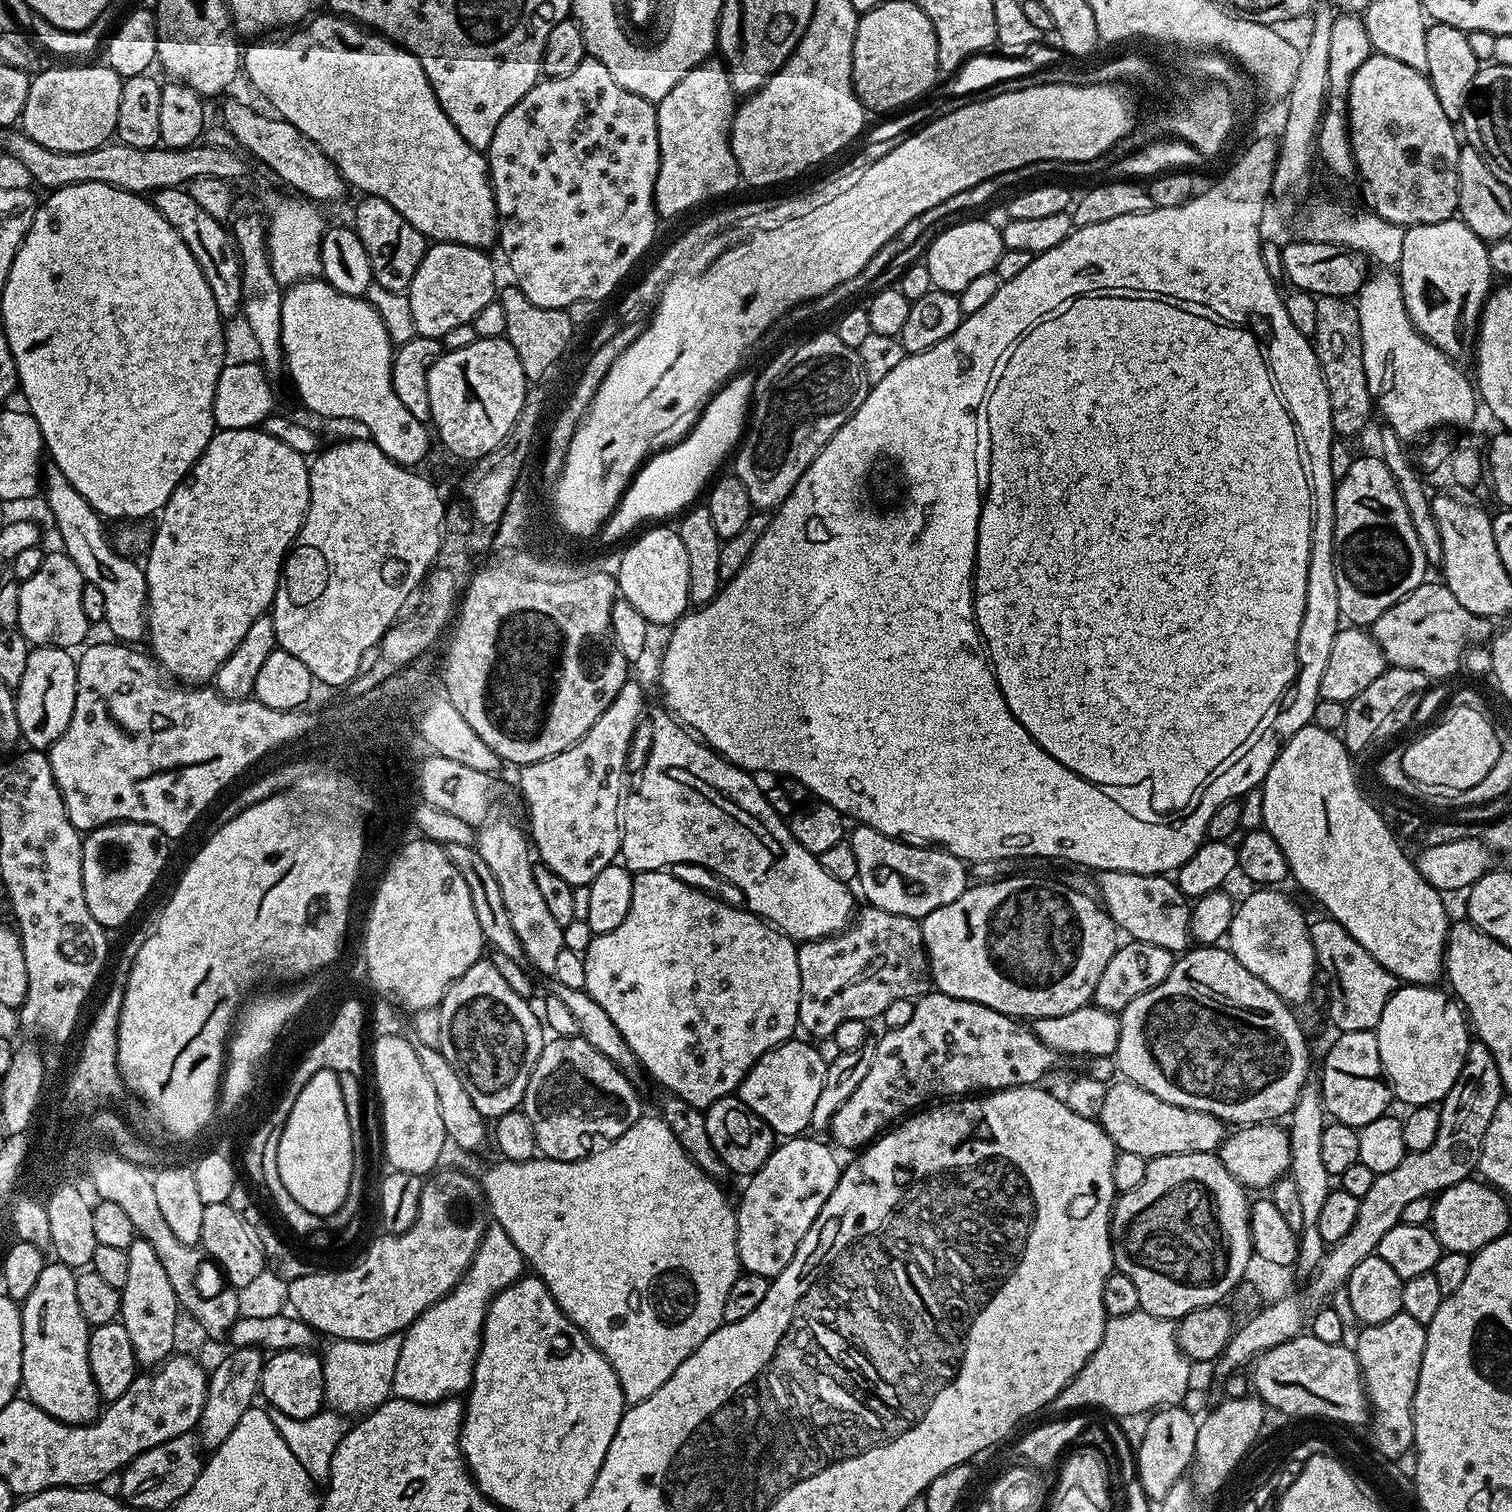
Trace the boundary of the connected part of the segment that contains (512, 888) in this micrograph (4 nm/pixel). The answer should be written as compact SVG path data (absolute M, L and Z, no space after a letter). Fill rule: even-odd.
M492 818L479 829L474 843L502 890L506 911L510 913L510 922L514 924L514 928L520 930L518 934L522 934L524 938L532 938L532 952L540 952L542 960L542 956L554 956L554 952L565 947L563 928L558 926L558 922L554 922L546 901L542 899L538 890L538 882L534 882L534 860L530 855L530 840L525 829L521 825L520 828L508 820Z

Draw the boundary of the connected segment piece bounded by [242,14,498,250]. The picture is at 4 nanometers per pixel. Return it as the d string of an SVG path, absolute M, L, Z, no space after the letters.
M335 14L324 15L313 15L307 22L301 23L295 30L289 31L292 33L282 37L281 40L260 38L249 43L252 45L249 48L247 45L242 52L243 75L245 77L248 75L249 82L272 103L273 110L271 109L271 111L279 119L293 124L298 131L306 134L306 138L310 138L310 142L314 142L324 151L326 158L330 158L330 162L334 162L334 166L342 174L345 185L352 187L353 184L364 196L377 196L390 202L390 206L394 206L394 210L398 210L398 214L402 214L402 218L406 218L406 222L414 225L429 241L461 244L481 250L491 249L491 244L493 247L498 240L498 221L496 199L492 193L492 178L488 175L487 155L467 144L462 138L462 134L458 134L454 122L450 122L450 118L446 118L446 114L426 78L426 70L422 70L422 62L418 62L418 58L414 58L414 54L410 54L405 48L352 20L346 20L343 16Z

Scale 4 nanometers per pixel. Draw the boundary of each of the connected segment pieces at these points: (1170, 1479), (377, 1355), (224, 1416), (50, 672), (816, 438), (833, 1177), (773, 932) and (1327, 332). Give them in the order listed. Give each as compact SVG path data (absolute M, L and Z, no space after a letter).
M1167 1405L1157 1409L1142 1434L1140 1444L1137 1443L1136 1478L1143 1486L1144 1493L1151 1501L1159 1502L1172 1489L1174 1482L1180 1480L1193 1465L1196 1454L1197 1426L1199 1421L1181 1405Z
M395 1332L378 1340L333 1339L322 1354L324 1398L331 1411L343 1416L364 1414L381 1406L391 1397L394 1372L402 1350L404 1335Z
M232 1348L217 1362L216 1369L211 1369L198 1425L198 1439L205 1449L214 1450L222 1446L222 1442L230 1438L234 1426L242 1422L242 1414L254 1407L255 1400L252 1399L258 1396L260 1371L265 1359L265 1353L258 1348Z
M33 647L26 662L26 674L22 674L22 682L14 689L18 726L29 749L47 750L66 734L66 726L70 726L74 714L76 661L77 657L67 648Z
M832 330L820 332L817 336L812 336L809 340L804 340L801 344L796 344L793 348L788 348L785 352L778 353L769 362L768 368L764 368L761 372L758 372L756 376L756 388L752 391L753 401L750 405L750 415L746 421L746 431L734 452L734 460L736 456L734 475L742 482L742 486L746 486L746 494L750 494L750 502L753 506L760 510L775 510L779 508L780 503L794 490L798 478L802 478L802 474L806 474L810 462L814 462L814 458L824 449L826 442L830 442L830 438L834 438L836 431L851 418L854 410L858 410L858 406L862 406L869 387L870 385L864 373L864 367L860 361L859 351L850 346L846 346L846 342L842 342L842 338L838 338L835 331Z
M788 1138L777 1143L772 1149L770 1158L757 1172L747 1177L744 1193L740 1196L740 1204L736 1208L736 1245L738 1246L738 1258L741 1269L745 1272L762 1274L769 1278L775 1278L794 1258L802 1238L806 1238L806 1230L818 1218L826 1198L834 1194L834 1190L840 1181L842 1164L836 1161L833 1149L827 1143L820 1140L804 1140L808 1138Z
M668 870L658 872L637 872L633 875L633 893L630 894L630 910L626 918L610 934L593 936L589 946L582 953L584 965L586 966L586 982L584 991L610 1014L610 1022L618 1026L622 1038L634 1050L634 1054L640 1059L640 1067L645 1073L648 1072L661 1084L665 1093L682 1098L690 1102L690 1106L706 1110L714 1102L721 1100L723 1096L733 1095L739 1089L740 1083L746 1078L746 1074L762 1054L770 1049L776 1048L779 1044L786 1043L793 1039L797 1031L800 1015L798 1014L798 1002L800 1001L800 975L798 974L798 958L796 957L797 945L791 936L784 935L779 928L771 925L754 912L749 912L747 907L735 908L684 880L679 880Z
M1343 296L1316 297L1318 322L1310 334L1316 357L1330 398L1330 422L1337 437L1356 436L1374 417L1374 401L1366 382L1366 366L1362 358L1362 330L1358 310L1351 299Z

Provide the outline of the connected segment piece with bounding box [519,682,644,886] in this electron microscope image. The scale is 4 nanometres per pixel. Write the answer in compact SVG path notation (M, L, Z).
M625 682L614 702L574 746L519 769L520 792L528 807L527 831L539 863L570 885L587 885L619 857L624 771L636 727L644 716L644 688Z

